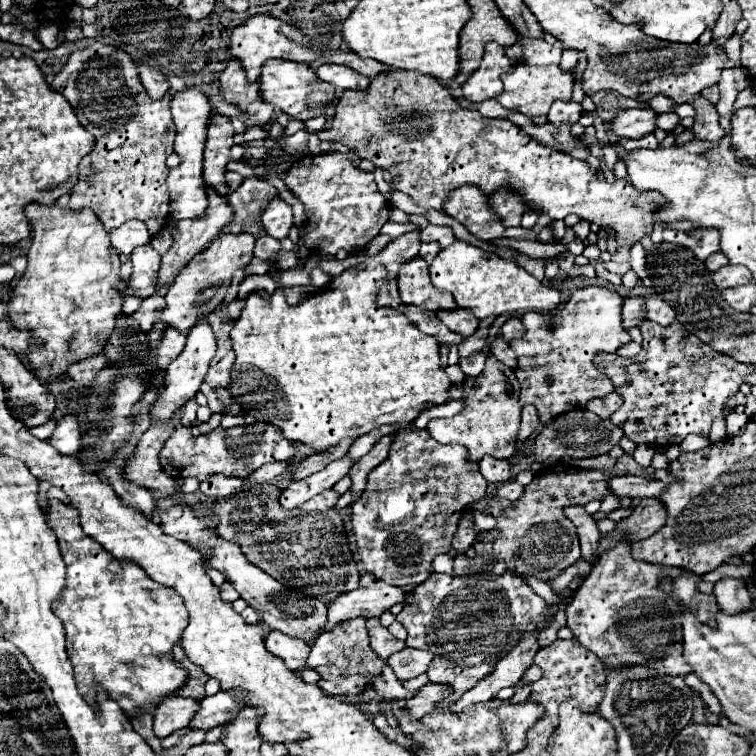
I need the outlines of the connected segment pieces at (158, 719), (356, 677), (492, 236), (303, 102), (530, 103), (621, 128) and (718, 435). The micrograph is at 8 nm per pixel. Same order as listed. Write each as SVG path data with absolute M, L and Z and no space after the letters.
M176 694L166 696L154 712L154 734L158 738L166 738L174 730L188 726L198 708L200 708L200 700L184 698Z
M352 618L348 622L336 624L328 632L322 632L316 638L312 652L308 656L308 662L306 662L306 668L312 668L320 674L318 686L324 692L328 692L328 694L348 694L348 696L362 692L362 688L372 682L372 680L360 678L362 674L368 672L372 676L378 676L382 666L384 666L384 660L380 660L368 644L368 632L366 632L366 620L364 618Z
M460 186L448 196L442 210L480 240L498 240L506 230L500 218L496 218L490 198L478 186Z
M274 58L274 60L264 62L262 74L260 74L260 92L266 102L274 104L278 110L282 110L284 114L298 118L298 120L322 116L326 112L326 108L336 98L334 86L320 82L316 72L308 64L290 62L290 60L282 60L282 58Z
M518 62L518 64L514 64L514 68L510 72L502 74L502 82L504 82L504 90L498 96L498 102L508 110L516 110L516 112L522 112L532 118L532 116L548 114L554 100L558 100L558 98L570 100L572 98L574 74L568 70L562 70L558 64L528 66L526 62Z
M648 108L638 110L622 110L612 118L612 130L616 136L626 138L644 138L656 130L658 114Z
M716 418L716 420L712 422L712 430L710 430L710 436L708 436L708 440L710 440L710 444L714 444L714 442L720 442L720 440L724 440L724 438L726 438L724 418Z

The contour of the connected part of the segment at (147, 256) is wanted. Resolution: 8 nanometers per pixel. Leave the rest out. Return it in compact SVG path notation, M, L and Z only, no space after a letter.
M146 244L146 246L138 246L130 258L134 264L134 272L128 280L126 294L138 296L138 298L152 296L156 292L156 276L160 270L162 256L156 250L152 250L150 244Z

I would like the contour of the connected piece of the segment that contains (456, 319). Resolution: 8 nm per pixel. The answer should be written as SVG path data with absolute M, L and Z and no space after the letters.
M440 310L440 314L436 314L452 332L466 336L472 336L478 328L478 318L470 312L470 310Z

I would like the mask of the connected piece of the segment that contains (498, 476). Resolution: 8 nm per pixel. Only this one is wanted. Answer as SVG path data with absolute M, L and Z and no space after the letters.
M482 458L480 460L480 474L488 480L488 482L506 482L512 478L510 474L510 464L508 460L498 460L498 458Z

